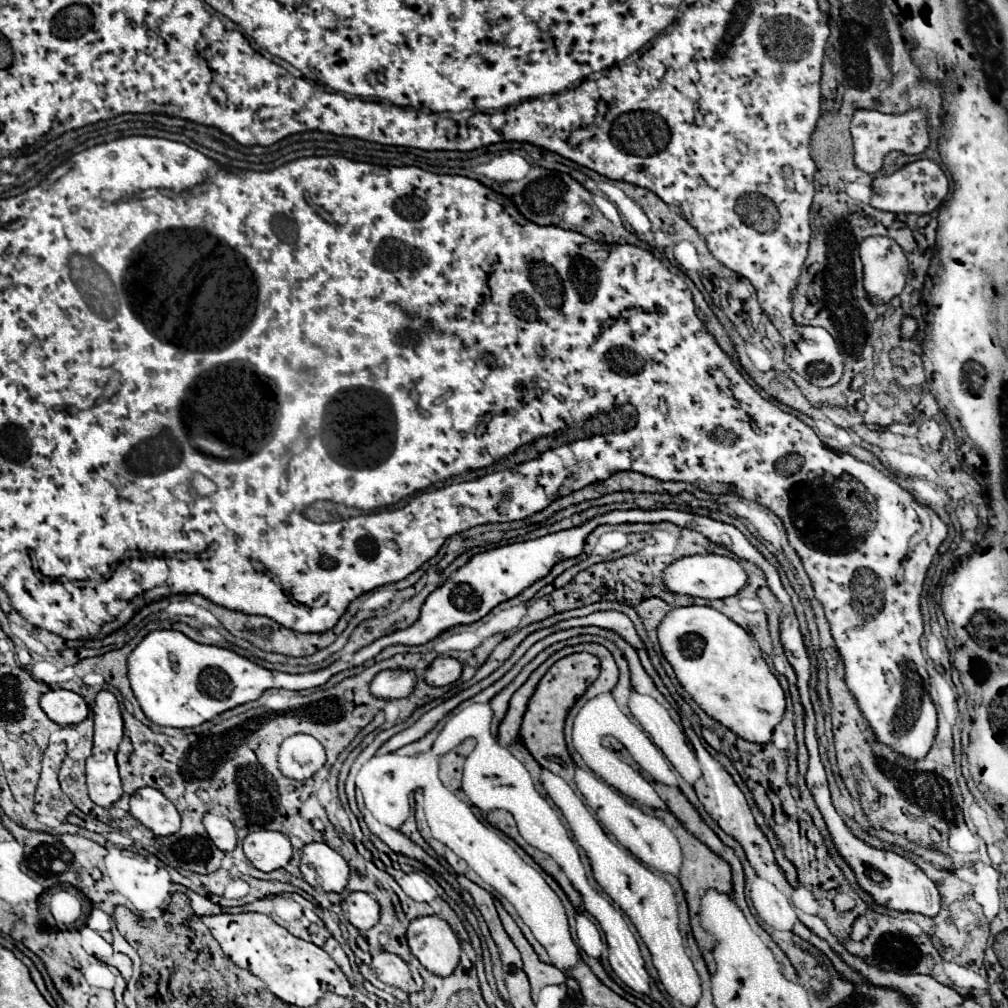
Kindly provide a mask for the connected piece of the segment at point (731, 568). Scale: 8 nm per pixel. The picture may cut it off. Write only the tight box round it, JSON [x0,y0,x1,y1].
[664,555,748,599]

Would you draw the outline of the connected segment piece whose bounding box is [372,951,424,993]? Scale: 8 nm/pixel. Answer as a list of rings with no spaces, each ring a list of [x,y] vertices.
[[[378,951],[374,957],[372,957],[372,969],[376,973],[376,977],[382,981],[382,983],[388,983],[392,987],[398,987],[402,991],[408,991],[408,993],[418,993],[424,989],[424,979],[420,977],[420,983],[416,983],[412,979],[412,971],[410,971],[410,965],[400,959],[398,955],[394,953],[388,953],[388,951]]]

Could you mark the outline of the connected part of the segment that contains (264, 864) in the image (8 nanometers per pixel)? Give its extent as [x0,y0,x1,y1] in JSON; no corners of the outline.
[244,831,292,871]

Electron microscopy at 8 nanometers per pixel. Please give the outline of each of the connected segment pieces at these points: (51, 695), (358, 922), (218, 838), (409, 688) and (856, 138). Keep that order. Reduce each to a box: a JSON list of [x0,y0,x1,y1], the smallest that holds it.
[[40,689,88,725],[342,891,380,931],[204,813,236,853],[370,669,416,699],[852,109,930,173]]

